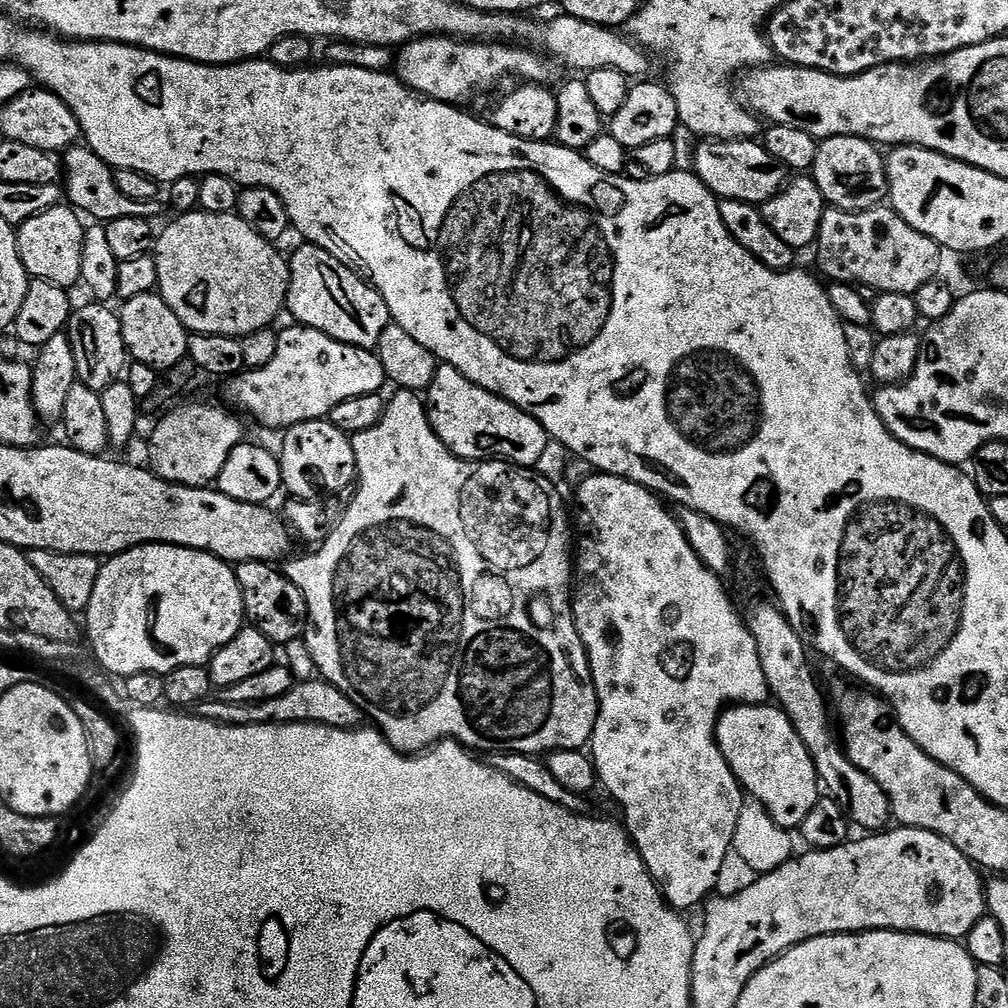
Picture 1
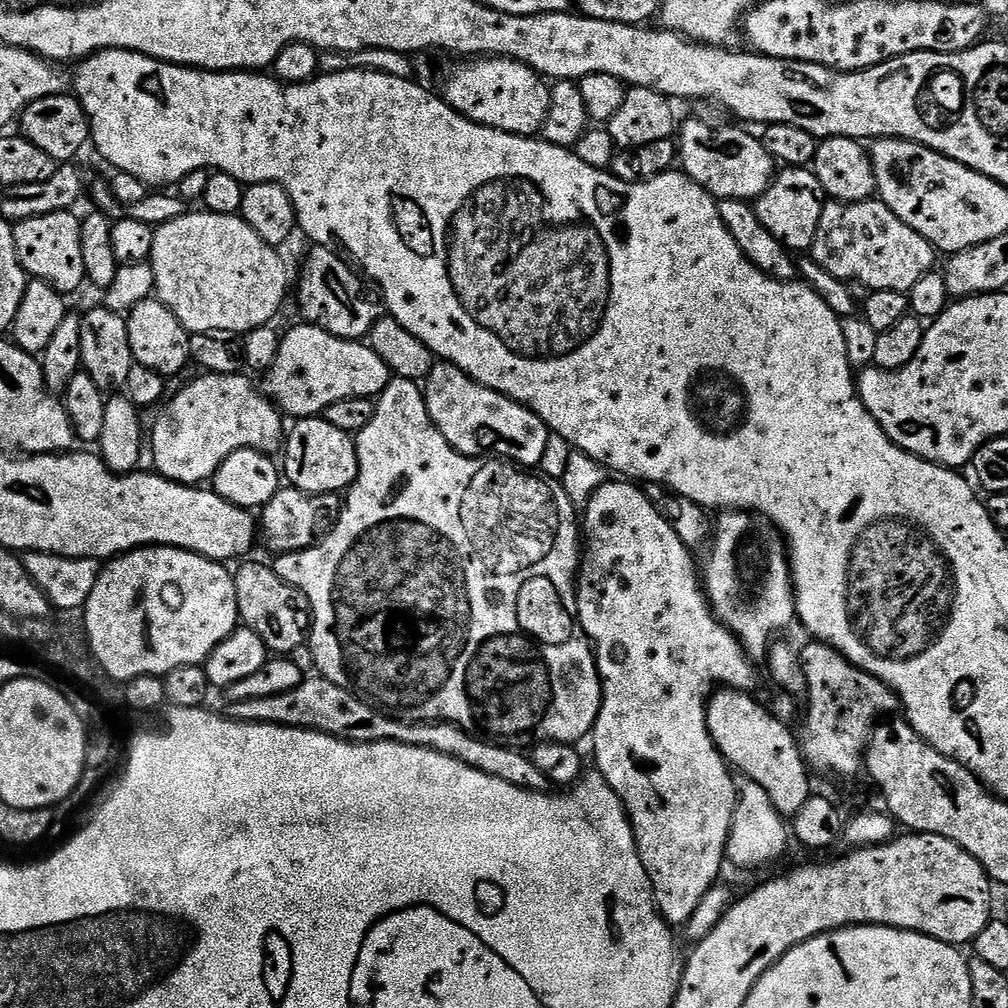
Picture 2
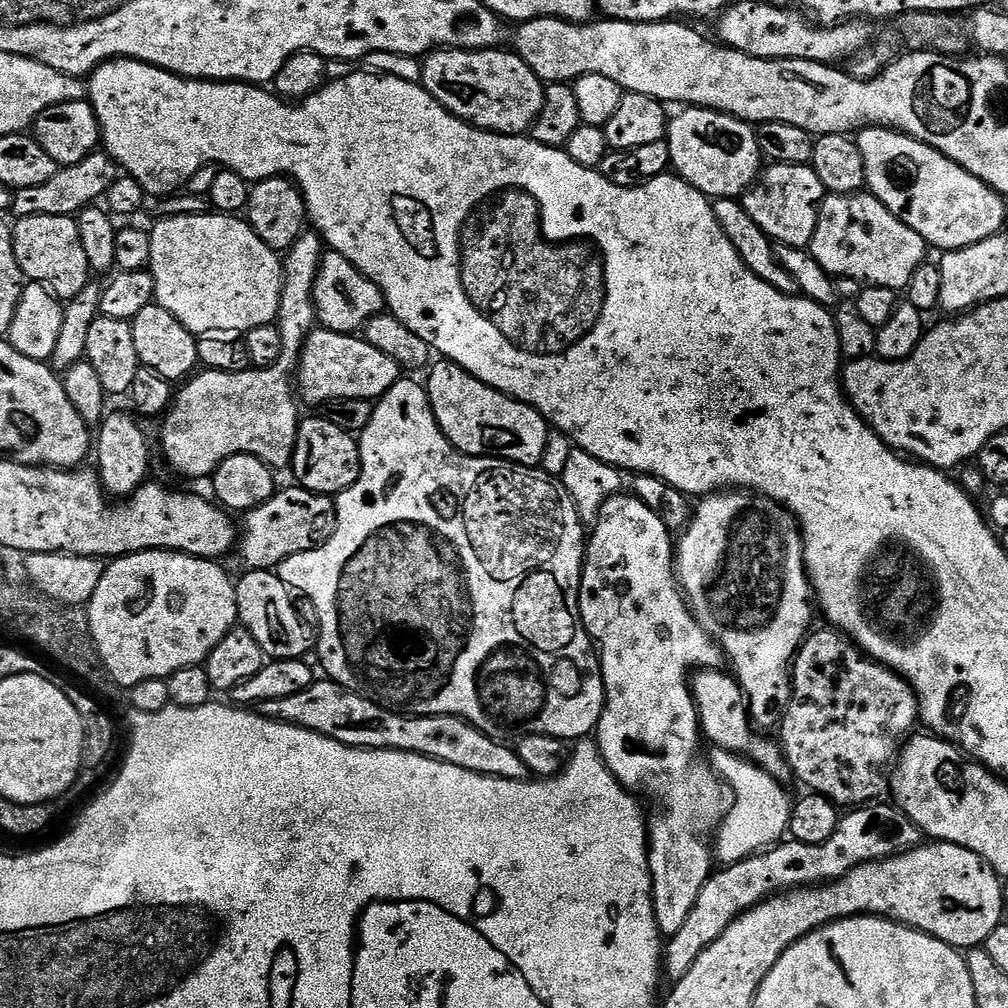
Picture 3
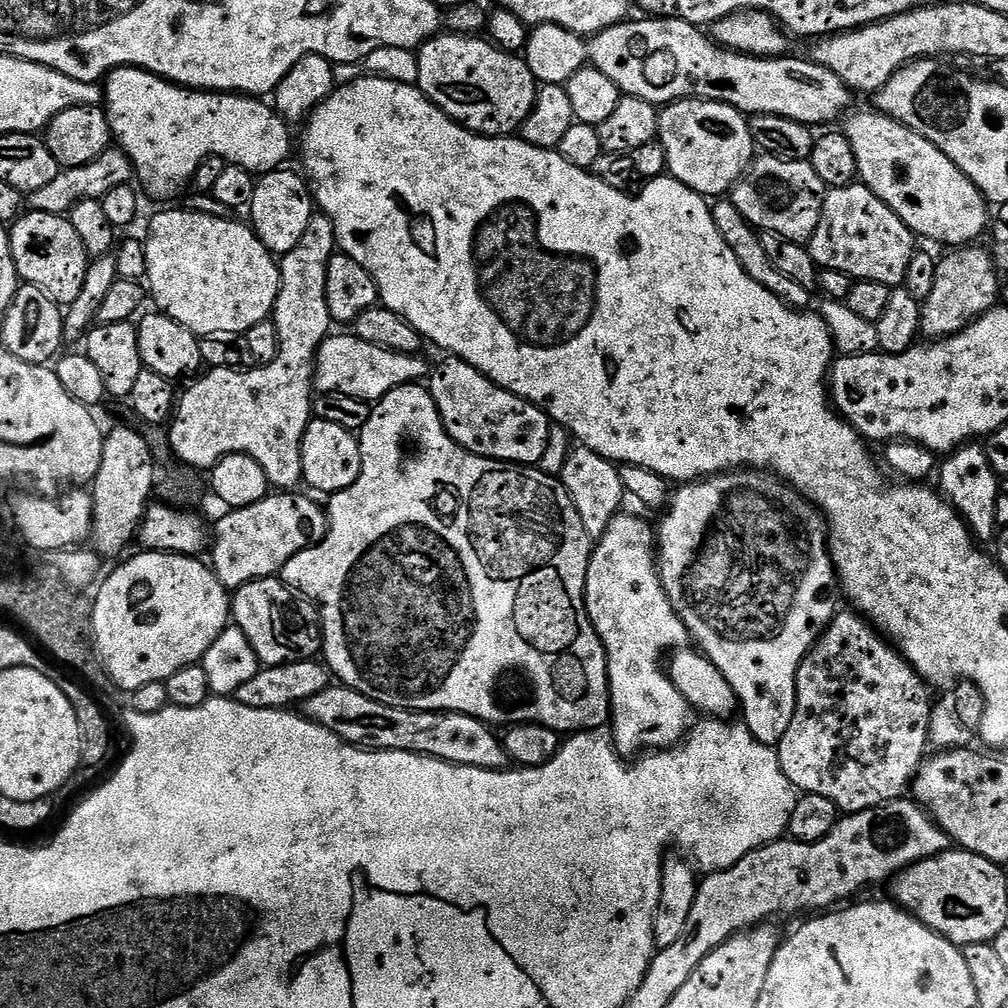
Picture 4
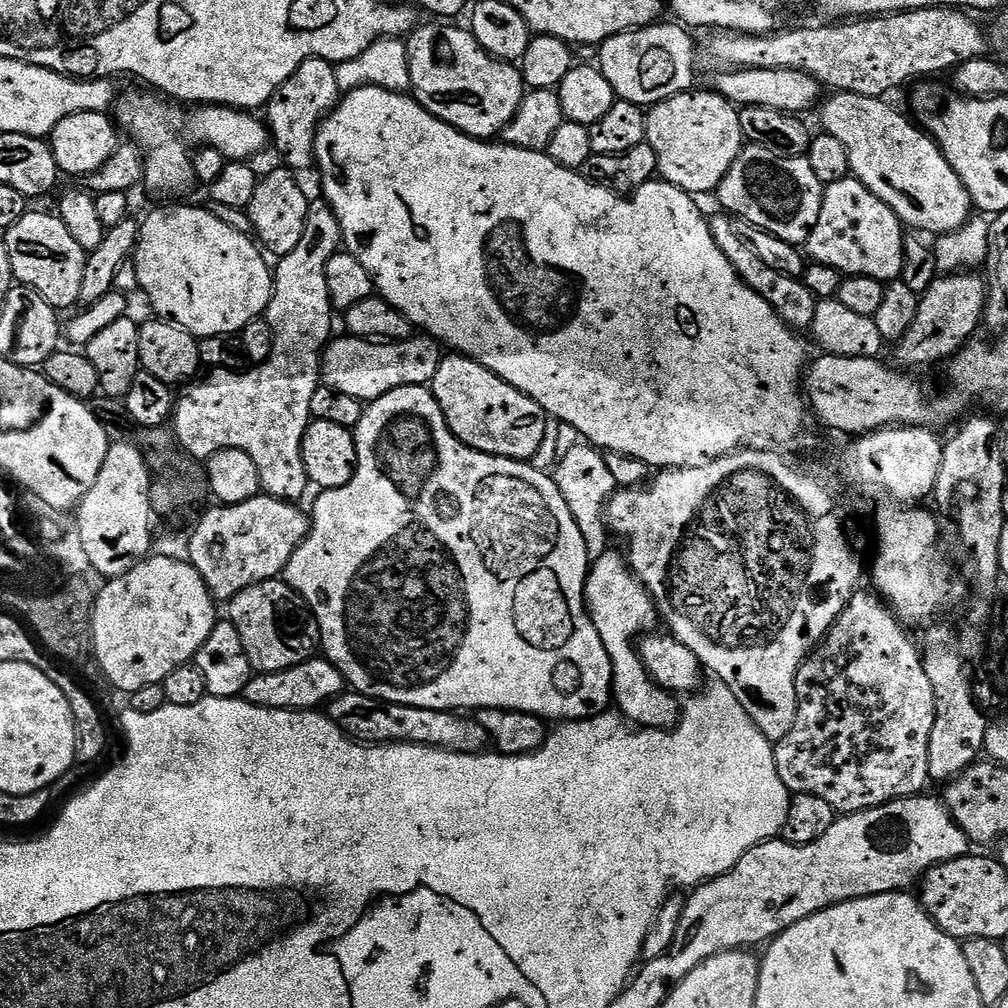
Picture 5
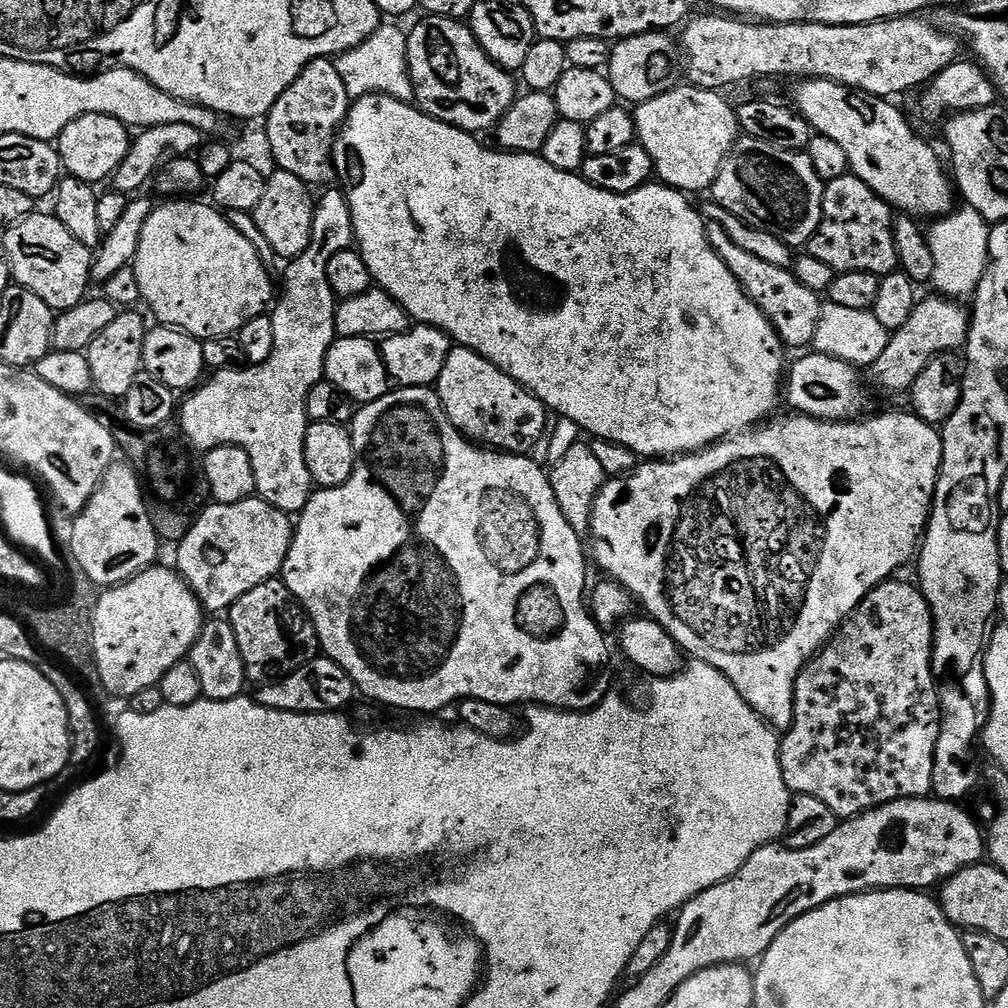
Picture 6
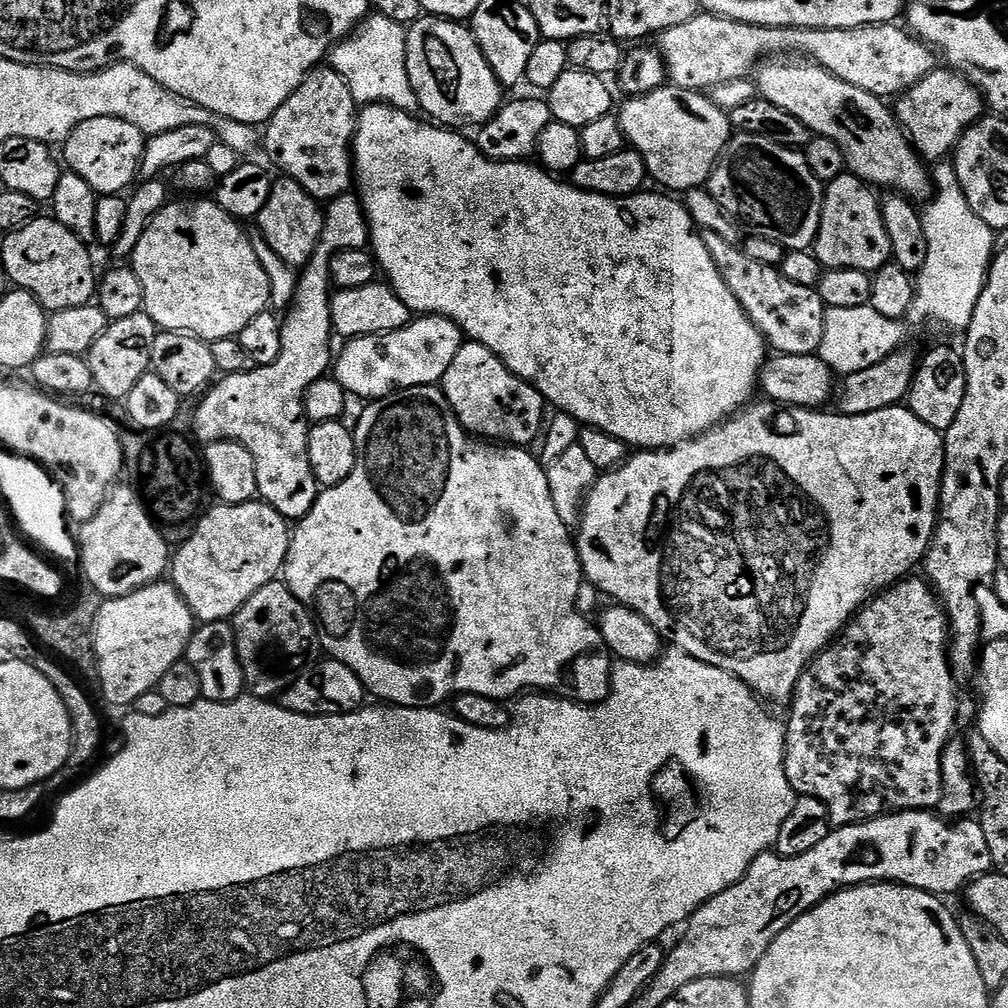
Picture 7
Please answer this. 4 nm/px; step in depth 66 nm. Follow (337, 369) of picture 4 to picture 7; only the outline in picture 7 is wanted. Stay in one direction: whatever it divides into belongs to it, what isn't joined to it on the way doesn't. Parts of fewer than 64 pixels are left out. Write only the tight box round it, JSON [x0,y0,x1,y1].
[334,316,466,402]

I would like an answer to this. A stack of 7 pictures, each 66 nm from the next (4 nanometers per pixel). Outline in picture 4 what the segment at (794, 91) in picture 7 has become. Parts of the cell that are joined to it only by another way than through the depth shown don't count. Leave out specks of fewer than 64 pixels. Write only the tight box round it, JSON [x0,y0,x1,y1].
[842,111,990,246]

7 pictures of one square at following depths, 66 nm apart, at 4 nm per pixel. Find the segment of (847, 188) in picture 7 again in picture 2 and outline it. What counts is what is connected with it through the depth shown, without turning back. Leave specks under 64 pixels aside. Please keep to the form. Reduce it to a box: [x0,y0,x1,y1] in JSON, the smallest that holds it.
[810,198,937,294]

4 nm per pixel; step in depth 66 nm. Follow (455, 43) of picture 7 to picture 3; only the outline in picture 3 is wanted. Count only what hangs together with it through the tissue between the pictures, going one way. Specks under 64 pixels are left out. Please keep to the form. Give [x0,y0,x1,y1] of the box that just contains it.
[422,47,545,136]

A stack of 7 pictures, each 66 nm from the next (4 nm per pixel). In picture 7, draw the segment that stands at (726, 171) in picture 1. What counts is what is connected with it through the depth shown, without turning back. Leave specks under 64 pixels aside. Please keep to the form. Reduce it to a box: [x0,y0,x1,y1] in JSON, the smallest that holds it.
[618,86,734,194]

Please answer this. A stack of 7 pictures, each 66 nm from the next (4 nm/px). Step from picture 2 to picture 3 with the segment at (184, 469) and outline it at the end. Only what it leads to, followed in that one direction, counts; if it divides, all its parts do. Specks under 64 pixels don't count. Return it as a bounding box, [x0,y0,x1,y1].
[160,230,326,478]

